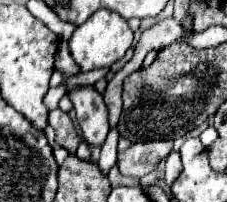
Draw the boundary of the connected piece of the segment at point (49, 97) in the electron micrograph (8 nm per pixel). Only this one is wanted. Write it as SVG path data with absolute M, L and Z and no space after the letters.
M60 86L50 88L50 90L48 90L48 94L46 94L46 98L44 98L44 104L48 106L48 110L58 108L58 102L60 102L60 98L62 98L62 96L64 96L64 90L60 90Z

